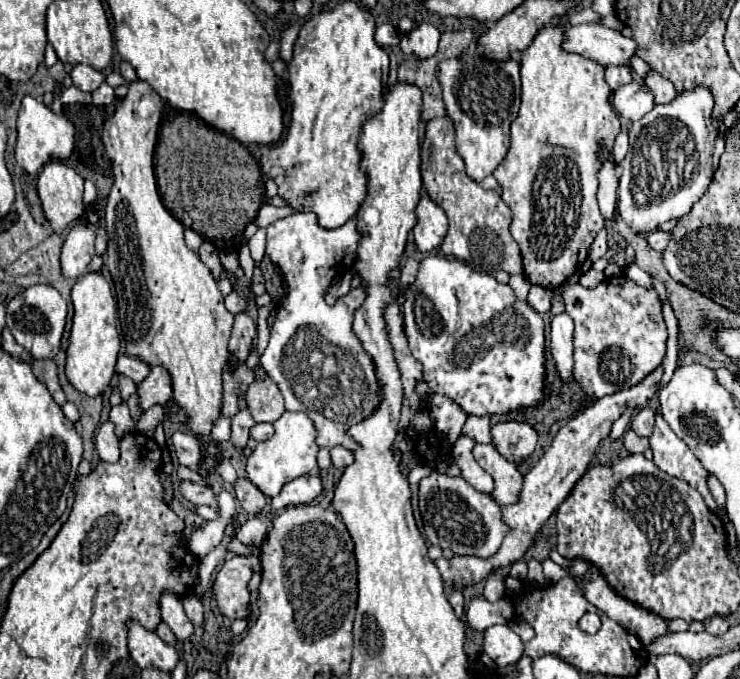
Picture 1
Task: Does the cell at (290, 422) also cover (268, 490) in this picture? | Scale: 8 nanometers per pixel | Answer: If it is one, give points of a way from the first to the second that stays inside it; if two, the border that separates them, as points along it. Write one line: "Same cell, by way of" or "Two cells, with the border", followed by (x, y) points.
Same cell, by way of (280, 465)

